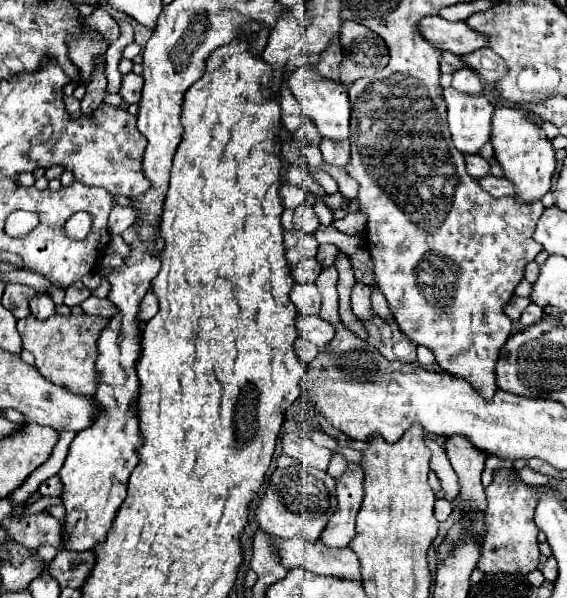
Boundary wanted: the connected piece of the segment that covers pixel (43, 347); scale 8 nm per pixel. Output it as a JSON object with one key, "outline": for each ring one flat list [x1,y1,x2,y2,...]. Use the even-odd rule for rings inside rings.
{"outline":[[33,315,19,319,17,329,23,337,23,347,33,351,35,355,35,367,45,373,45,377,53,383,61,383,69,387,71,391,93,395,99,387,97,383,97,339,101,331,107,327,109,319,93,317,93,315,53,315,45,321,33,319]]}

